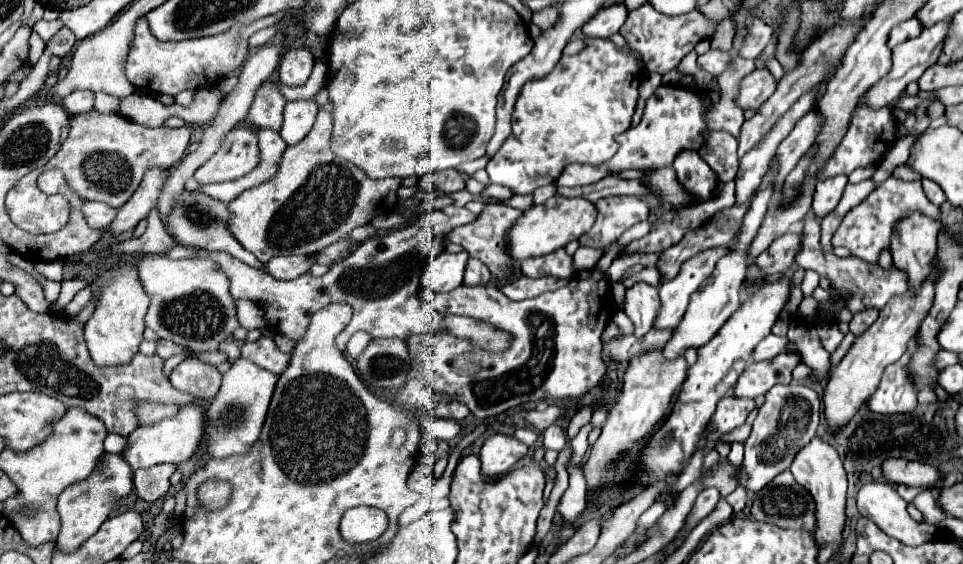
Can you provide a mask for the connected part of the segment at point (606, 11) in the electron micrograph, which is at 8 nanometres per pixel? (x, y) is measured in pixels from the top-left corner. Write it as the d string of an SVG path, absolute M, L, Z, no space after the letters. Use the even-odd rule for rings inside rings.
M613 4L607 8L601 8L585 26L583 34L591 38L609 38L611 34L619 32L619 28L627 20L627 8L625 4Z

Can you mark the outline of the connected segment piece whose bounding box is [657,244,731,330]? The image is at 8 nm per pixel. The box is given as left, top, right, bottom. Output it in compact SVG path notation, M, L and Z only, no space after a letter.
M729 244L709 248L699 252L697 256L689 258L683 266L677 278L665 282L661 292L661 316L657 316L657 328L675 328L681 322L681 316L685 314L685 308L689 306L691 294L711 276L717 260L721 260L729 252Z

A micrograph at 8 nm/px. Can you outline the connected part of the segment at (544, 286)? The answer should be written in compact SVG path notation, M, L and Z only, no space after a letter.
M521 276L517 280L511 280L507 284L501 286L503 294L507 294L507 298L511 300L523 300L523 298L535 298L547 290L557 290L561 286L565 286L567 280L561 278L551 278L551 276L541 276L541 278L527 278Z

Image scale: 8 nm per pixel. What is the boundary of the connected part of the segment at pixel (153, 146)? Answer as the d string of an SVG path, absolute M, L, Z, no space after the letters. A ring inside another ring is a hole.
M77 114L71 118L69 136L63 140L59 152L45 164L47 168L61 168L69 186L85 200L105 202L121 208L141 184L145 172L153 166L171 168L185 156L189 144L189 128L145 128L121 114Z

